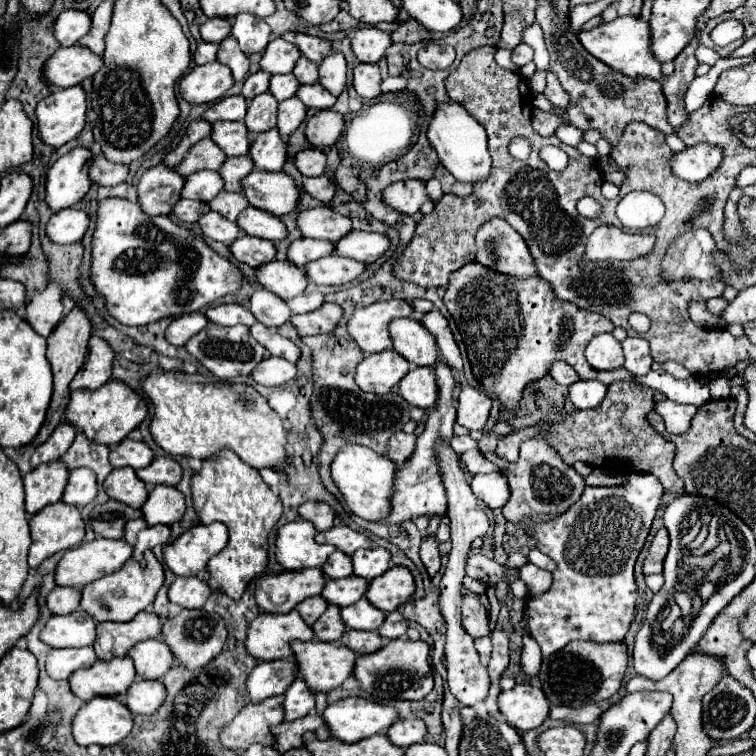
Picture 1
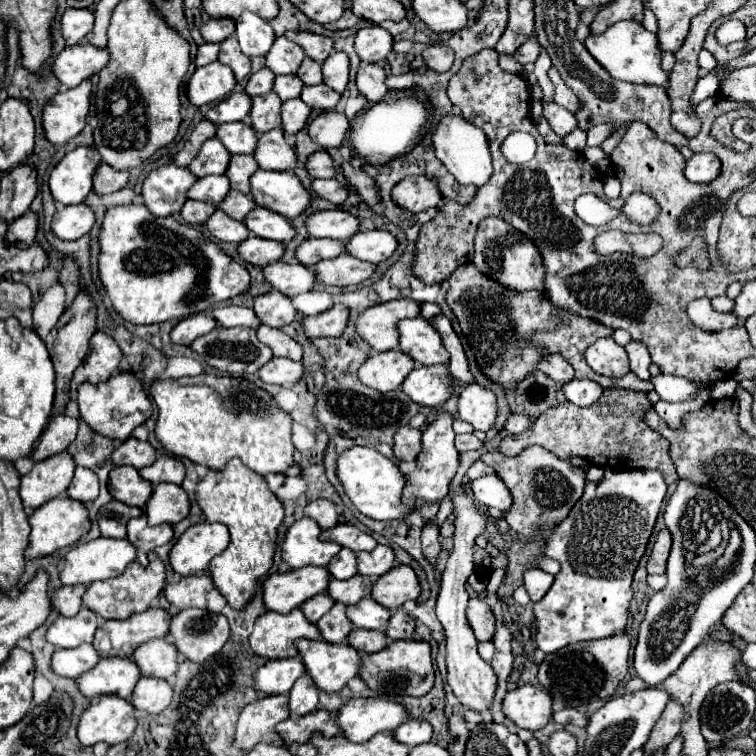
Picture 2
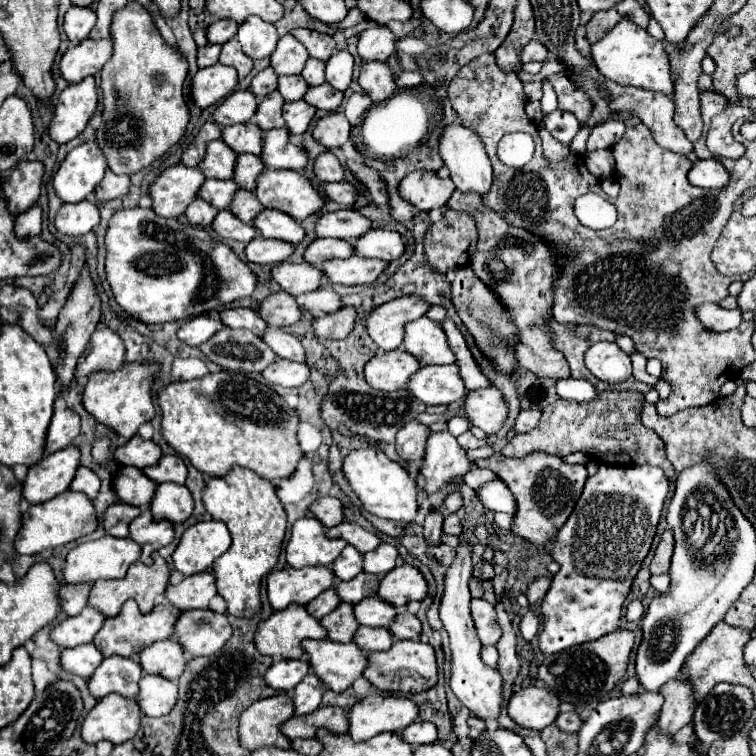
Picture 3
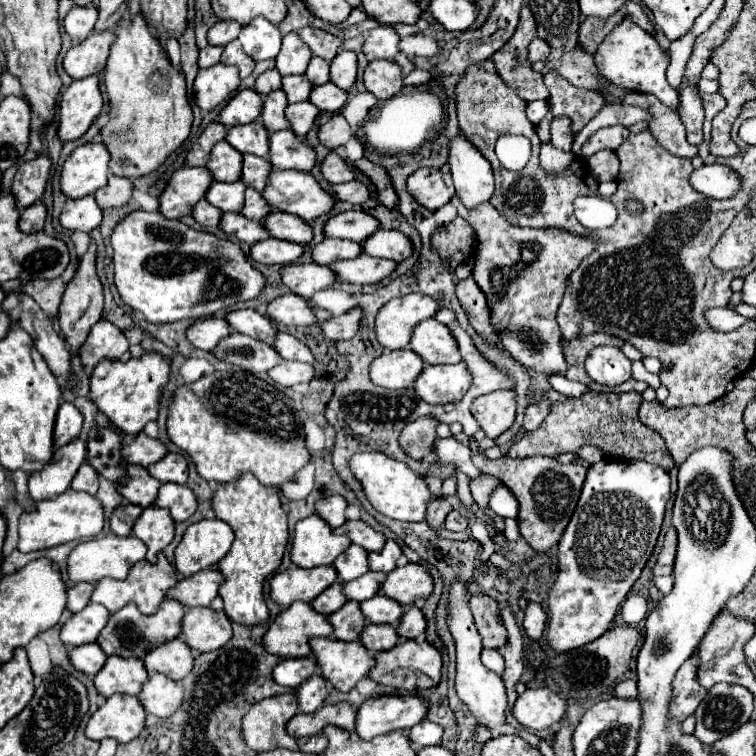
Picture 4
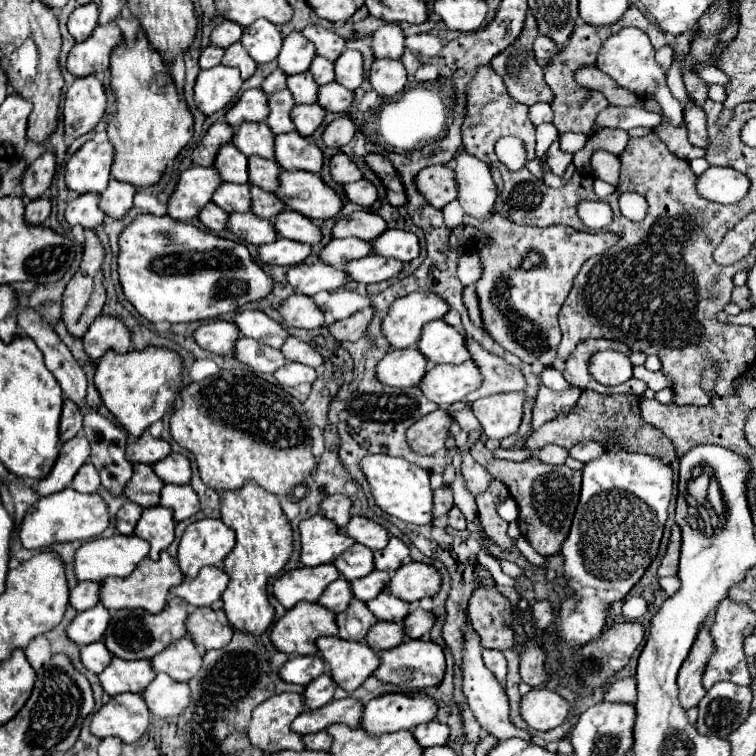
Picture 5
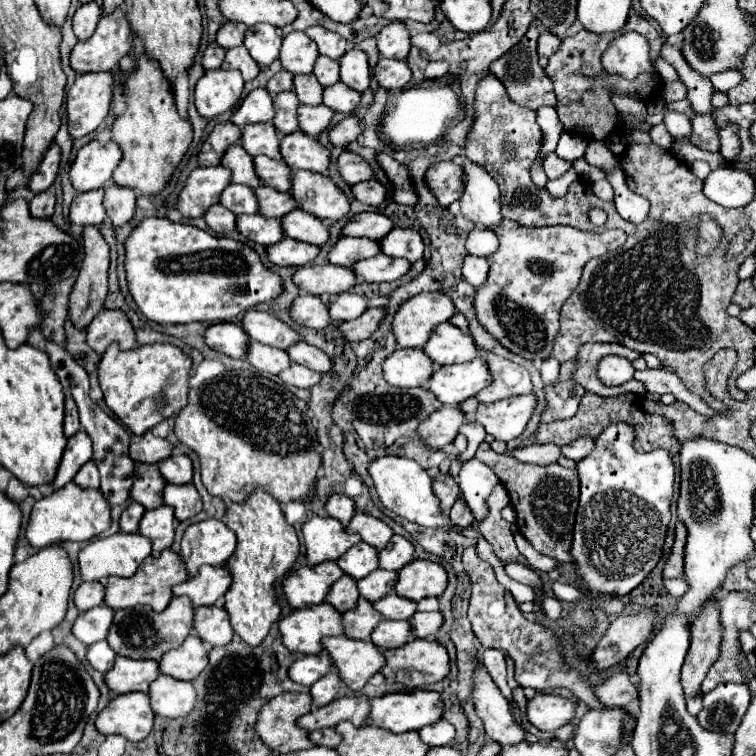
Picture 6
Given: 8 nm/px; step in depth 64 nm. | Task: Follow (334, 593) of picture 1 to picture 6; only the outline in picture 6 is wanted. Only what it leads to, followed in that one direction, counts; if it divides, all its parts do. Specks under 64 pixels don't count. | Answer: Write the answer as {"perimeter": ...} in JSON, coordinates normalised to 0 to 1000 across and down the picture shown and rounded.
{"perimeter":[[[495,754],[492,759],[487,759],[484,765],[474,767],[471,775],[474,775],[474,783],[479,791],[495,796],[511,786],[516,786],[521,780],[521,772],[526,767],[526,759],[524,757],[513,757],[513,754]]]}

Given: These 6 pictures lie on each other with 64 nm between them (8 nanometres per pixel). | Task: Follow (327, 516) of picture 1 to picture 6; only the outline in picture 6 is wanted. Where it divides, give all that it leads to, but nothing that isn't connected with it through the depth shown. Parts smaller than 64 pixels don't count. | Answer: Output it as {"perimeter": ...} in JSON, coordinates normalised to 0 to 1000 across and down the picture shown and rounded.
{"perimeter":[[[439,653],[439,656],[434,659],[434,664],[431,664],[429,672],[431,672],[431,680],[434,680],[434,683],[444,685],[444,688],[447,688],[450,693],[455,693],[455,696],[463,693],[463,688],[466,688],[466,683],[468,683],[468,677],[471,677],[468,661],[460,659],[458,653]]]}

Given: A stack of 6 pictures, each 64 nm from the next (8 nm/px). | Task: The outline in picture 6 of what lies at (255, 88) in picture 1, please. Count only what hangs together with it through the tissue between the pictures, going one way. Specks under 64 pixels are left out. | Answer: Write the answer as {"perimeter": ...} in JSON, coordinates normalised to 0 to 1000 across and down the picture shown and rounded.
{"perimeter":[[[370,93],[368,98],[362,98],[357,106],[354,106],[354,111],[352,111],[352,119],[357,122],[357,124],[368,124],[368,122],[373,122],[373,119],[386,119],[386,98],[384,95],[376,95],[376,93]]]}

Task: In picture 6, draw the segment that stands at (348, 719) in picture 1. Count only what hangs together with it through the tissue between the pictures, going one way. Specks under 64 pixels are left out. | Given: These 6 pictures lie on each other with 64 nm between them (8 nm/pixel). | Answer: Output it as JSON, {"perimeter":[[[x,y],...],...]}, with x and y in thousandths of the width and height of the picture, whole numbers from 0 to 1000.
{"perimeter":[[[548,913],[508,918],[489,929],[484,958],[511,963],[521,971],[553,966],[585,950],[585,926],[577,915]]]}

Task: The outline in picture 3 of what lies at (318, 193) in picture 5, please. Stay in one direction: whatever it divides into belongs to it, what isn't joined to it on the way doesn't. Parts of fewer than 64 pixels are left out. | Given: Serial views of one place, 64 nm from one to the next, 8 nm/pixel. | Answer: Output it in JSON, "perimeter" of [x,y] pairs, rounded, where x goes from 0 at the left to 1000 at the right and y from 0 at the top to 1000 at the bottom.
{"perimeter":[[[352,222],[352,228],[341,233],[336,257],[349,275],[370,278],[394,294],[421,280],[429,270],[429,262],[421,257],[421,251],[415,251],[413,243],[394,228]]]}

